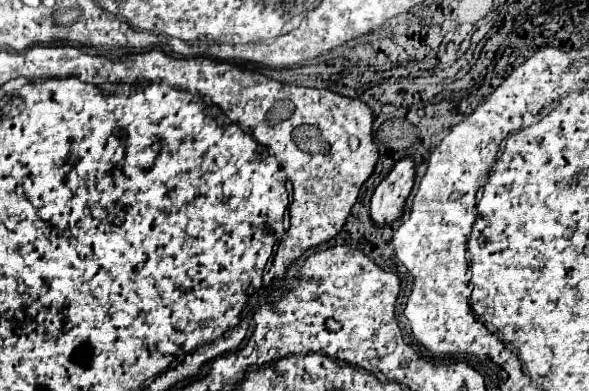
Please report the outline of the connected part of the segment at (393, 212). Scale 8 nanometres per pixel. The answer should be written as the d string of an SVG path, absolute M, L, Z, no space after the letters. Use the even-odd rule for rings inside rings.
M402 159L376 187L370 201L370 219L374 227L386 227L404 215L406 199L414 185L414 161Z

